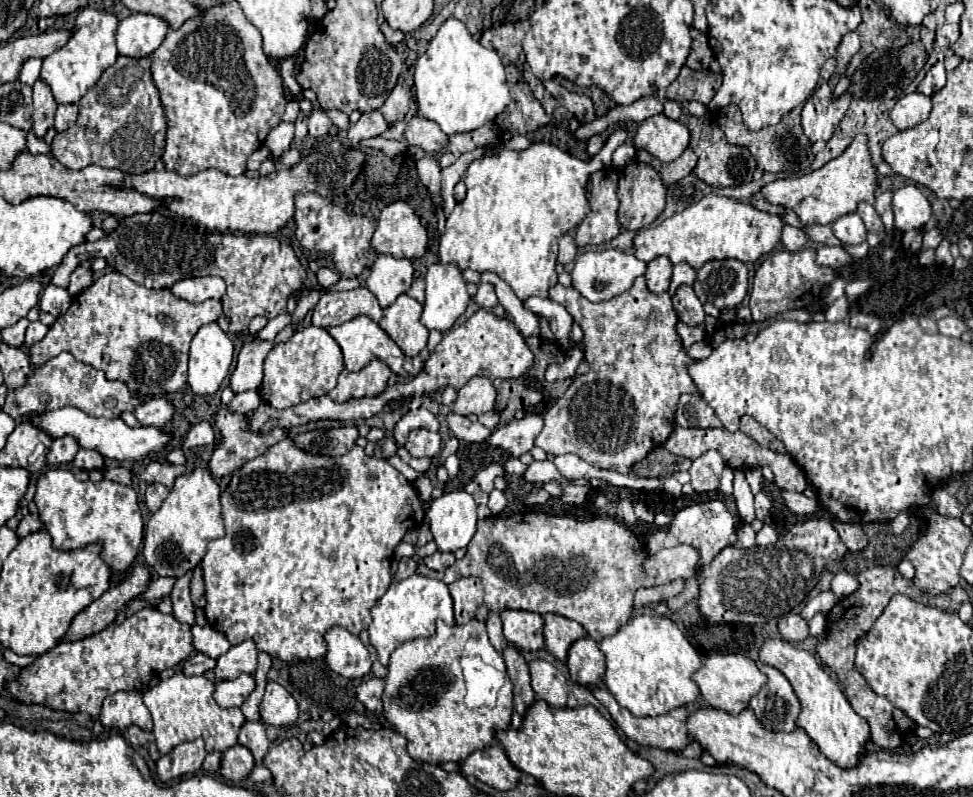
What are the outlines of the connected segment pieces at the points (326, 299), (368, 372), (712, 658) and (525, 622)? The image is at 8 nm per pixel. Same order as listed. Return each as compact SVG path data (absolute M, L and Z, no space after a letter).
M360 286L348 292L326 292L314 308L312 324L322 328L340 326L360 314L374 322L382 318L382 308L368 288Z
M372 360L360 372L344 370L338 378L338 386L328 392L334 402L346 402L350 398L378 396L390 378L392 370L382 360Z
M710 654L706 658L704 666L694 672L692 680L698 684L704 700L712 708L726 710L728 714L736 716L748 706L750 698L762 688L762 684L766 682L766 676L758 670L756 662L750 660L748 656L742 656L742 654Z
M508 608L500 612L500 618L504 624L506 640L514 644L518 650L532 652L544 648L544 636L542 636L544 620L540 614Z

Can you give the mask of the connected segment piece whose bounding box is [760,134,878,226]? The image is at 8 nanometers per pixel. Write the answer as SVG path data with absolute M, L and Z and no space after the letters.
M860 134L854 138L854 142L846 148L844 154L830 160L820 170L814 170L798 178L774 180L766 184L760 190L760 194L770 204L786 206L788 210L794 210L804 226L814 226L814 224L832 224L836 218L848 212L856 212L856 206L862 200L874 202L876 186L878 186L878 180L876 180L876 170L870 162L870 154L866 148L866 136Z

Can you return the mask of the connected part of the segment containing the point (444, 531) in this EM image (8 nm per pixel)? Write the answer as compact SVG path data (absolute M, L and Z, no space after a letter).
M466 490L446 492L434 498L426 514L440 552L466 548L476 534L476 502Z

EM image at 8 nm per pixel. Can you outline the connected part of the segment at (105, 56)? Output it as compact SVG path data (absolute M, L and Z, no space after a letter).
M82 8L74 20L74 32L66 46L62 46L58 52L44 58L40 78L48 82L52 88L52 94L58 104L76 104L102 76L102 72L112 66L118 58L116 48L116 26L118 18L112 12L96 10L96 8Z

